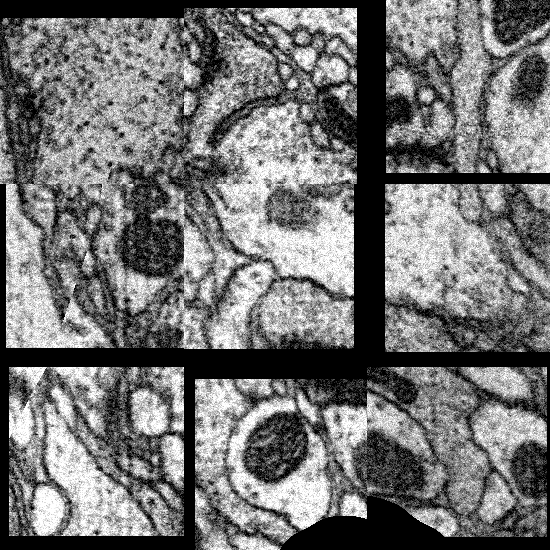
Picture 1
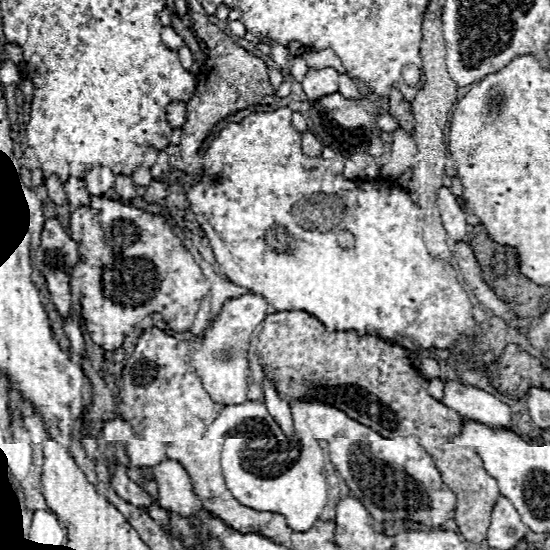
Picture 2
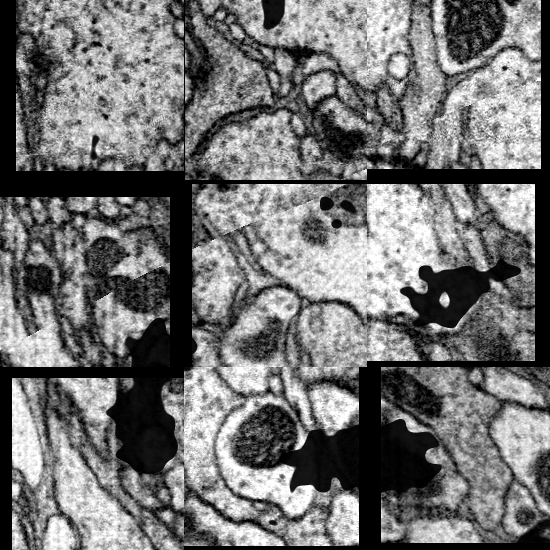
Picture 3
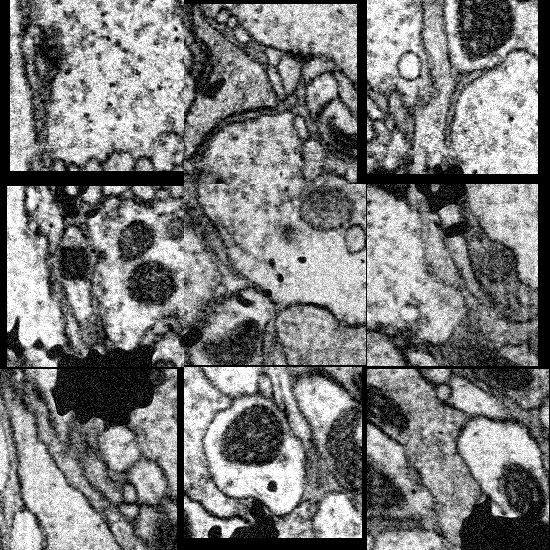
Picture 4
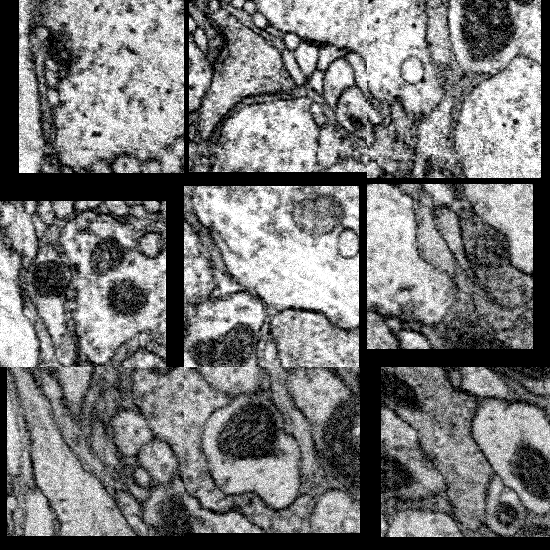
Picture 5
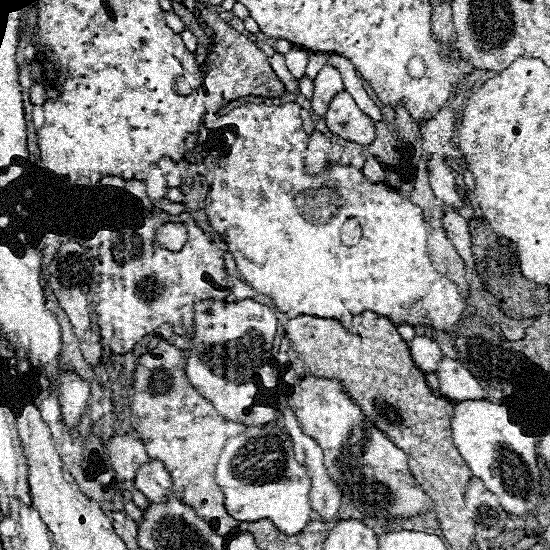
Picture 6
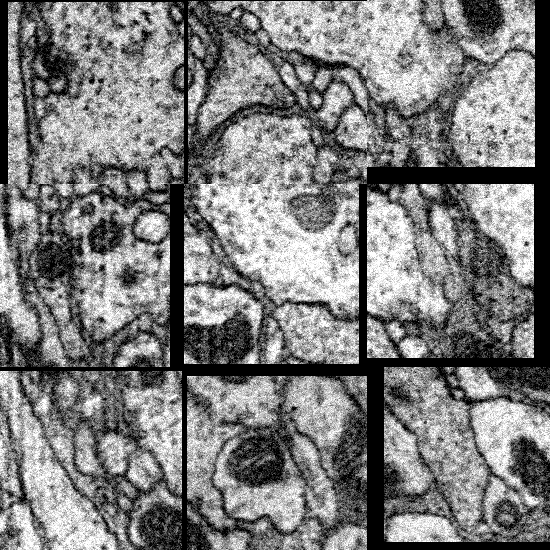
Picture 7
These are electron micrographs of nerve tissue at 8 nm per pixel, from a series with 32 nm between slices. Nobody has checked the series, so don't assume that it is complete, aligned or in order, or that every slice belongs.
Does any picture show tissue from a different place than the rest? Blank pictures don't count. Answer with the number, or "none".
none

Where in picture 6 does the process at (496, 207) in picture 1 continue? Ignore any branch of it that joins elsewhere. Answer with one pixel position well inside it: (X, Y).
(442, 182)

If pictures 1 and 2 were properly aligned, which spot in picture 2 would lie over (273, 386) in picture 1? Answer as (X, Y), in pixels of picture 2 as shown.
(243, 389)

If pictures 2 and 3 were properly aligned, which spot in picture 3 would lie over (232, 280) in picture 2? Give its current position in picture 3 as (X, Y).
(268, 273)

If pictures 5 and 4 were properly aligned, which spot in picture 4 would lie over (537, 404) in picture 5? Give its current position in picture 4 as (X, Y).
(522, 419)

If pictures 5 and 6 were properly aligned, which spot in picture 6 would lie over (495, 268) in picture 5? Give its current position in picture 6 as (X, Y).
(508, 277)

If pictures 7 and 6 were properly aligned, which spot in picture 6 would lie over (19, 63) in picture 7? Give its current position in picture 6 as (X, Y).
(16, 70)

